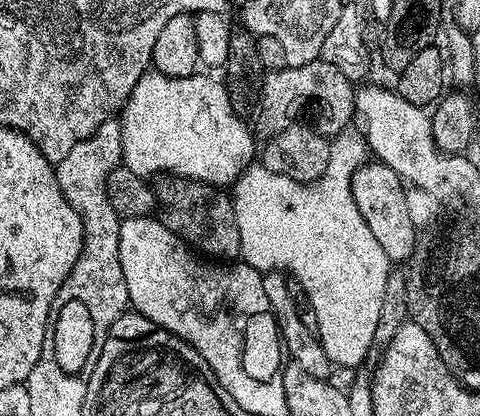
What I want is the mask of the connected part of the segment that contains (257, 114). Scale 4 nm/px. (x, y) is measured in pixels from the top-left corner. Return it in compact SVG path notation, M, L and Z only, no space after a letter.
M231 25L228 30L228 49L225 51L225 57L217 64L205 61L205 57L201 57L201 44L196 42L194 52L197 52L200 58L198 65L190 65L189 72L178 73L175 78L178 81L207 80L215 84L215 87L225 93L229 111L239 119L239 123L250 127L257 126L257 123L262 124L264 122L262 111L265 106L265 88L269 83L269 77L276 76L278 70L267 65L261 57L259 45L261 45L264 34L262 28L255 28L252 25L246 25L246 27Z

